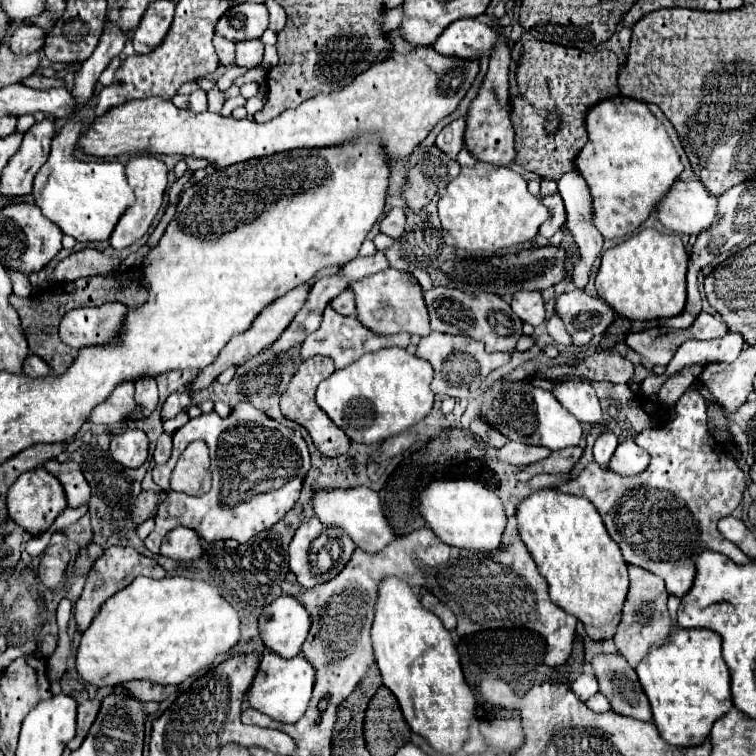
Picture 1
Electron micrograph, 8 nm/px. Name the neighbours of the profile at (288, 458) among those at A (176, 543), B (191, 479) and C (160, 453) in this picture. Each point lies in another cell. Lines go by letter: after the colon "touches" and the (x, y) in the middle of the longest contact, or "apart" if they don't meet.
A: touches (174, 529)
B: touches (209, 469)
C: touches (170, 453)

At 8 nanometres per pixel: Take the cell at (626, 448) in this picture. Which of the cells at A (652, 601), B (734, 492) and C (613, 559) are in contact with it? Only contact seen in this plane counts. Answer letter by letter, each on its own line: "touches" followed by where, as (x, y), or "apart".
A: apart
B: touches (640, 471)
C: apart

